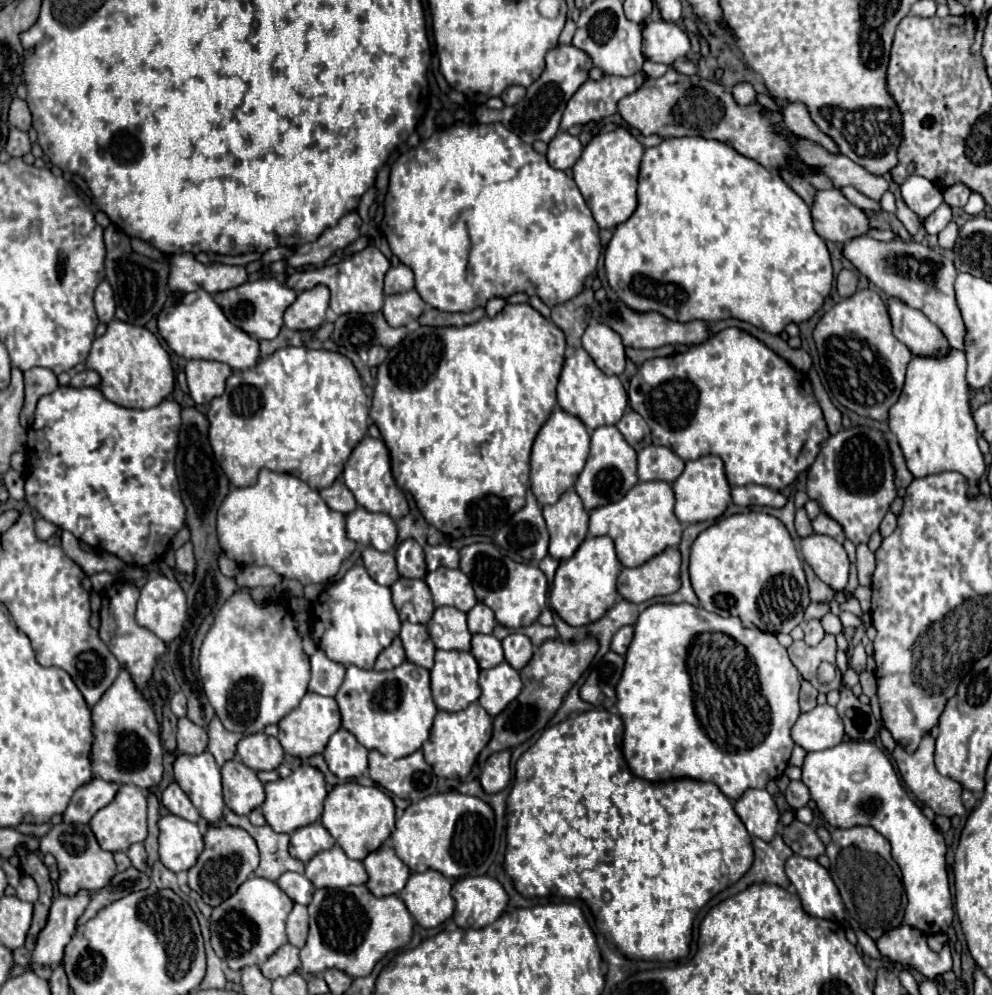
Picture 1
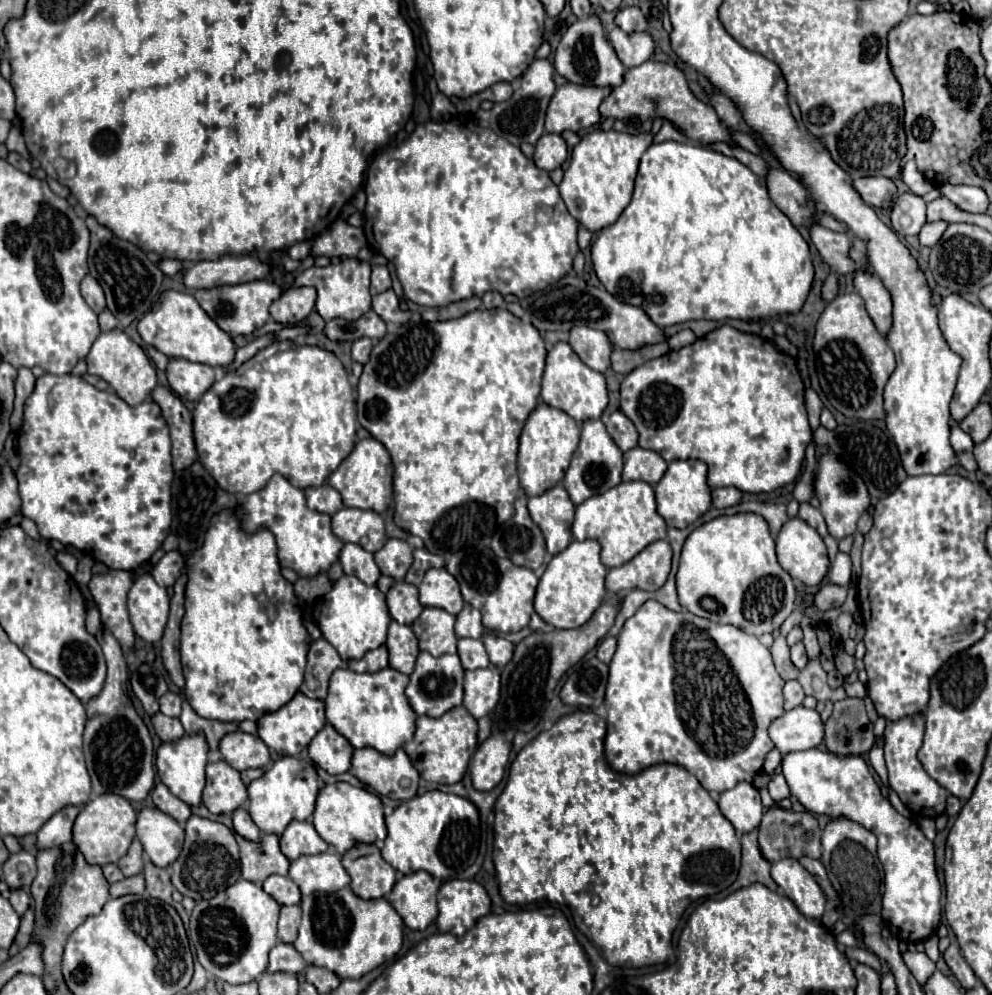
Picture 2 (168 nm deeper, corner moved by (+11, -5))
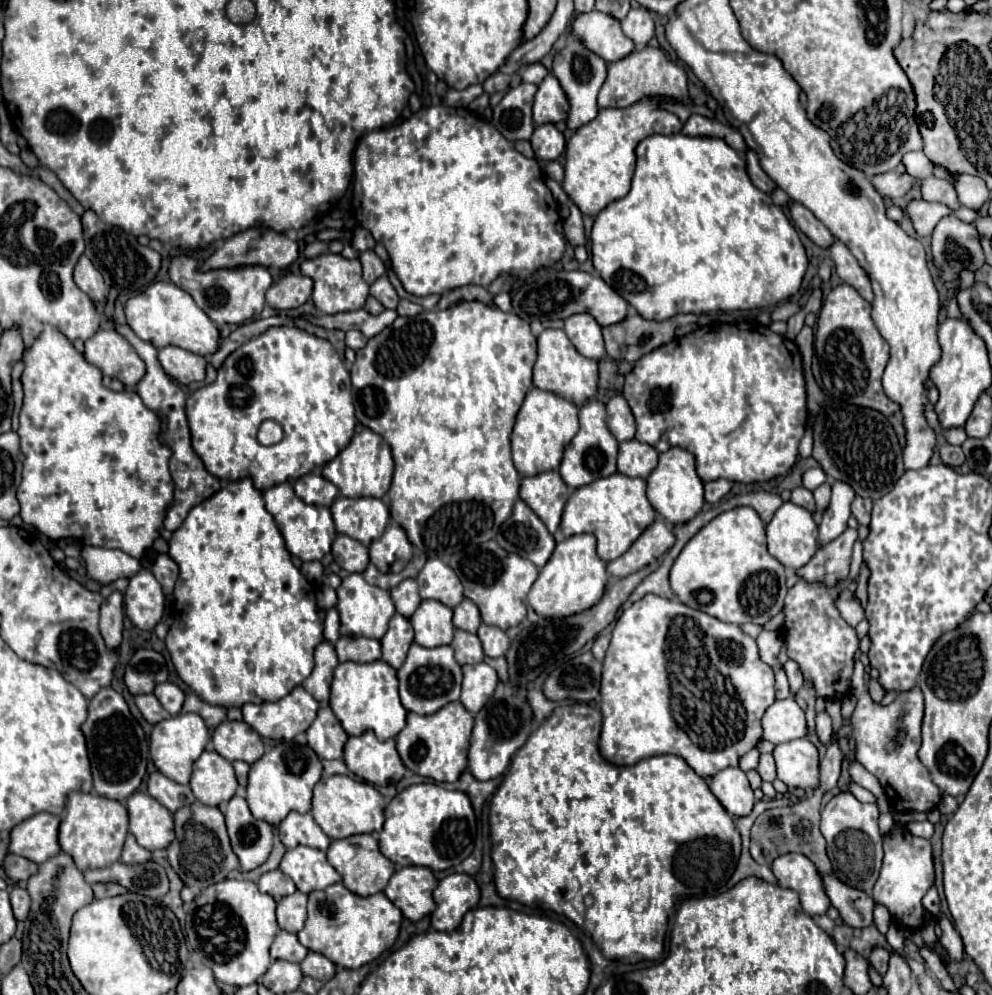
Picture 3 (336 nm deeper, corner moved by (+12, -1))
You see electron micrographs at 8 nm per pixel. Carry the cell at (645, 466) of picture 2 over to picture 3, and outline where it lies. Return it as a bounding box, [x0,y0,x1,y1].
[618,440,658,478]

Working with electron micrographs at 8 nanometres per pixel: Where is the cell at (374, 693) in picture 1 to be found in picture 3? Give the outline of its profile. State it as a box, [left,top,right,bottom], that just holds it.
[328,660,406,740]

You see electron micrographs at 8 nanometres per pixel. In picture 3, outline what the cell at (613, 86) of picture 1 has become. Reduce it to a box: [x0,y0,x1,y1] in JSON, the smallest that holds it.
[534,76,568,126]

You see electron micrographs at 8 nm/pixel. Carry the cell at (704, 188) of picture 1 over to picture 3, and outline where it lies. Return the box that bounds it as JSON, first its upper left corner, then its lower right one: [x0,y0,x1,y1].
[590,134,808,320]

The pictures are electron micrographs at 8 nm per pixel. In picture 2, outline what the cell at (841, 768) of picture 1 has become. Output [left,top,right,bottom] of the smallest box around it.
[781,748,941,942]

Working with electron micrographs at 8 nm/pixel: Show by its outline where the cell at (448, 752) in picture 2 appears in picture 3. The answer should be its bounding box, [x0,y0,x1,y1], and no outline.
[396,702,474,782]

